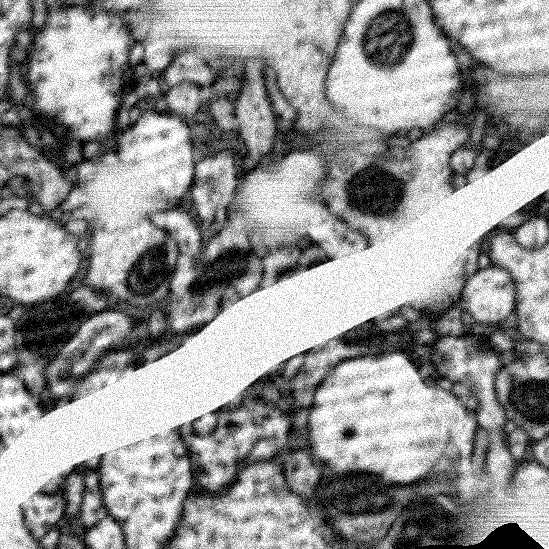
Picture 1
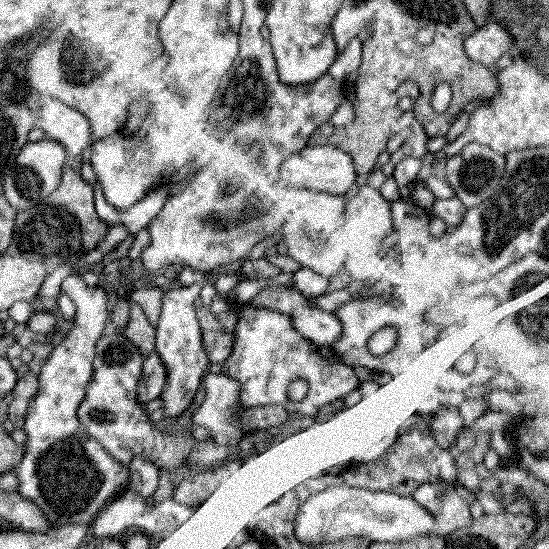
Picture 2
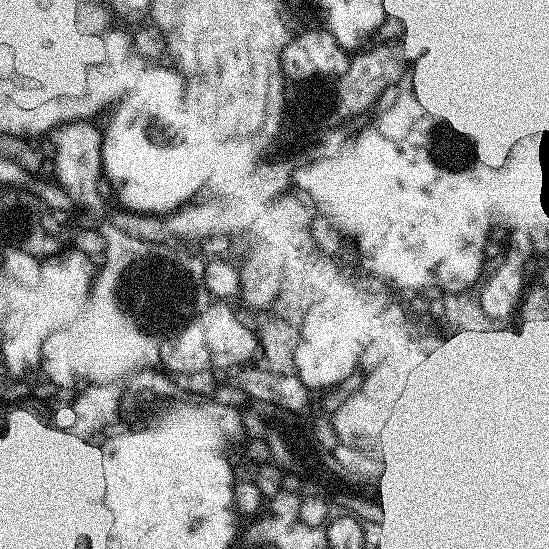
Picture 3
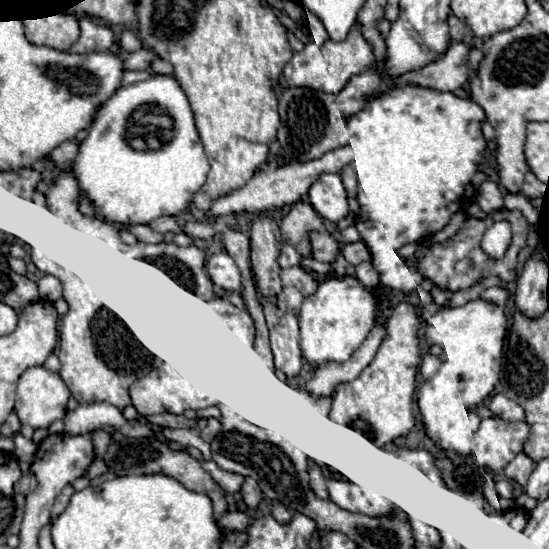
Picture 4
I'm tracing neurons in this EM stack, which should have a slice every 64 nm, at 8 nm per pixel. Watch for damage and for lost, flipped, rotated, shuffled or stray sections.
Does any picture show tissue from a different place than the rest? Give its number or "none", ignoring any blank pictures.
2

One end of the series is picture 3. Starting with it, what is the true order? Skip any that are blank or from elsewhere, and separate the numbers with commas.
3, 4, 1

